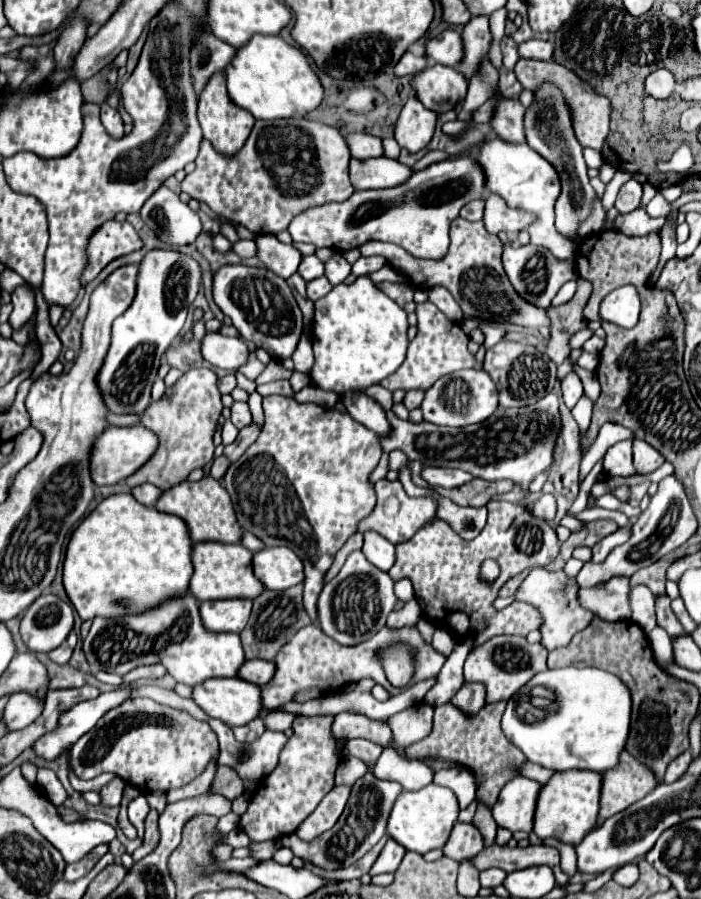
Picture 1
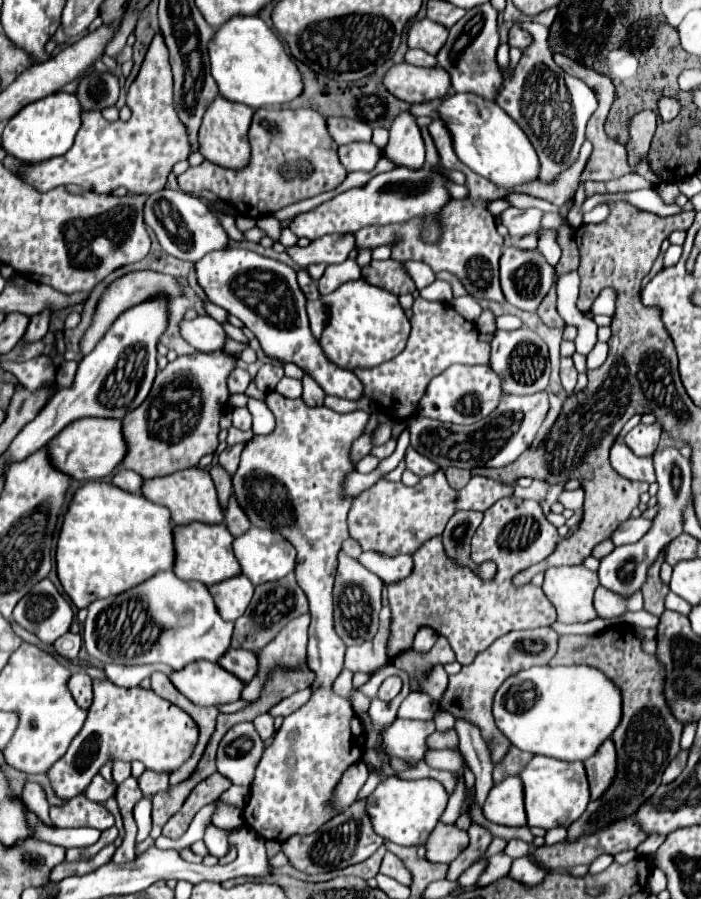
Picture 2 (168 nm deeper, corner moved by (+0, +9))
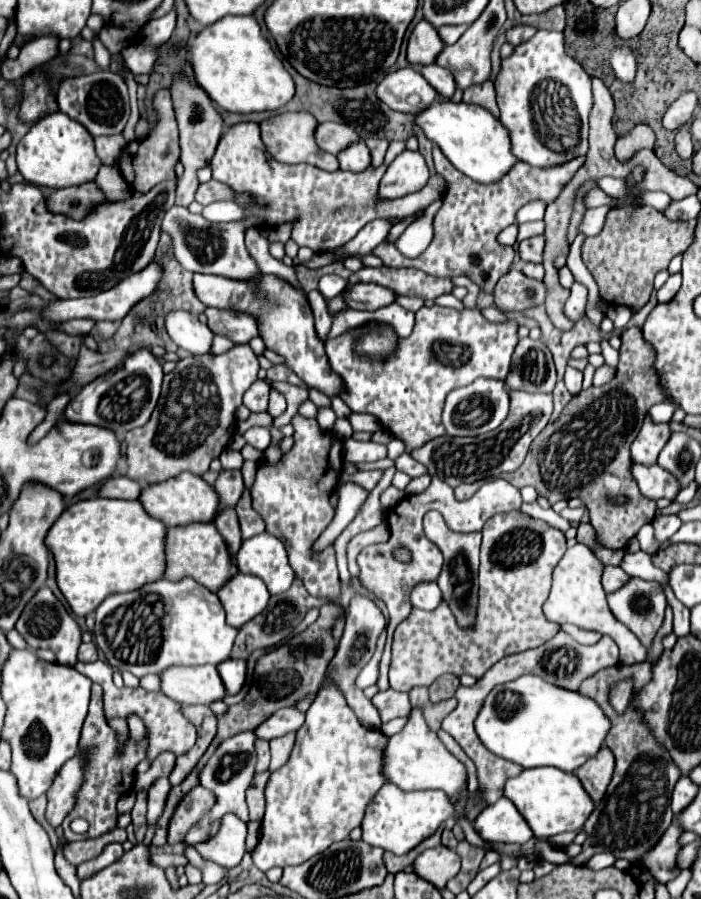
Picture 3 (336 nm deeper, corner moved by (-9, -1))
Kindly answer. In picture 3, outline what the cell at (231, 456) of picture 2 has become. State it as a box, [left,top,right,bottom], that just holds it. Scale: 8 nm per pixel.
[214,470,244,510]

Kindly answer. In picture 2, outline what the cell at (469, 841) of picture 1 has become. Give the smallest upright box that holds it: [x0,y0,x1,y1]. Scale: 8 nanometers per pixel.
[425,824,469,864]

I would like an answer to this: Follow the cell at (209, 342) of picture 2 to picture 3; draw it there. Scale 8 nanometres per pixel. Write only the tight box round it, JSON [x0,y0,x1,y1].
[166,312,214,356]

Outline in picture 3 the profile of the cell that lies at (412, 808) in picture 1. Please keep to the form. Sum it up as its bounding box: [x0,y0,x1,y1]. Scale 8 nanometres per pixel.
[362,784,470,856]

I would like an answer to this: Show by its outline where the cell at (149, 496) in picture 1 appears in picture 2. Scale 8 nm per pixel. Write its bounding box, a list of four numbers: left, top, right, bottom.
[111,470,143,492]

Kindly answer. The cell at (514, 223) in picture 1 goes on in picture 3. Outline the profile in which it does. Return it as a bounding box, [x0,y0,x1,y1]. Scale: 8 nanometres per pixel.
[518,236,544,262]

